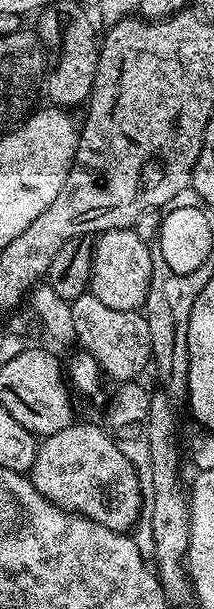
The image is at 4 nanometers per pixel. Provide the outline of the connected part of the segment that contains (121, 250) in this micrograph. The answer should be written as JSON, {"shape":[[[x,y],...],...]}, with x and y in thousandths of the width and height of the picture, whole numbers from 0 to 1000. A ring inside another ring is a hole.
{"shape":[[[598,373],[500,376],[435,394],[435,401],[439,427],[421,443],[416,483],[444,484],[523,507],[645,511],[678,506],[729,430],[706,401],[678,399]]]}

